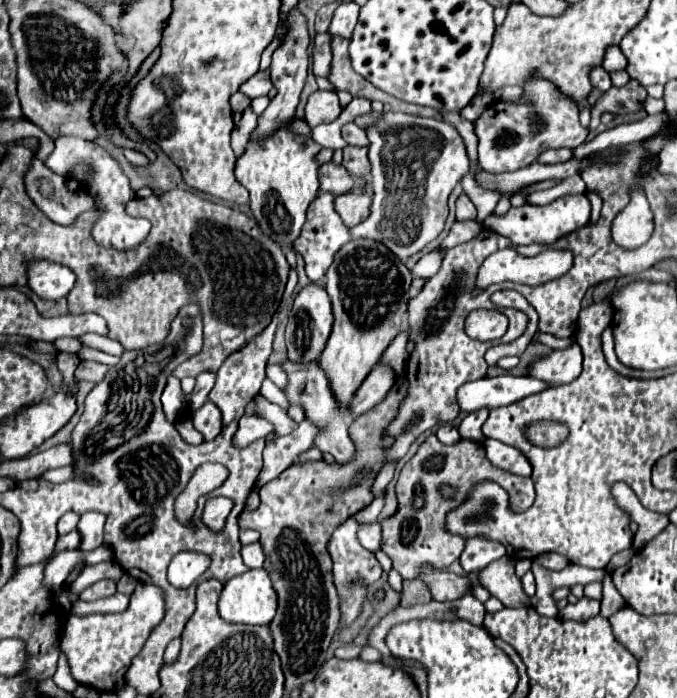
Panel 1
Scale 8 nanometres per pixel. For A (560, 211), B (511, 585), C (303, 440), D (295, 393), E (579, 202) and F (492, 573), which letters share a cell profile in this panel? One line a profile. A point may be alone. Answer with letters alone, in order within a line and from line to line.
A E
B F
C
D

